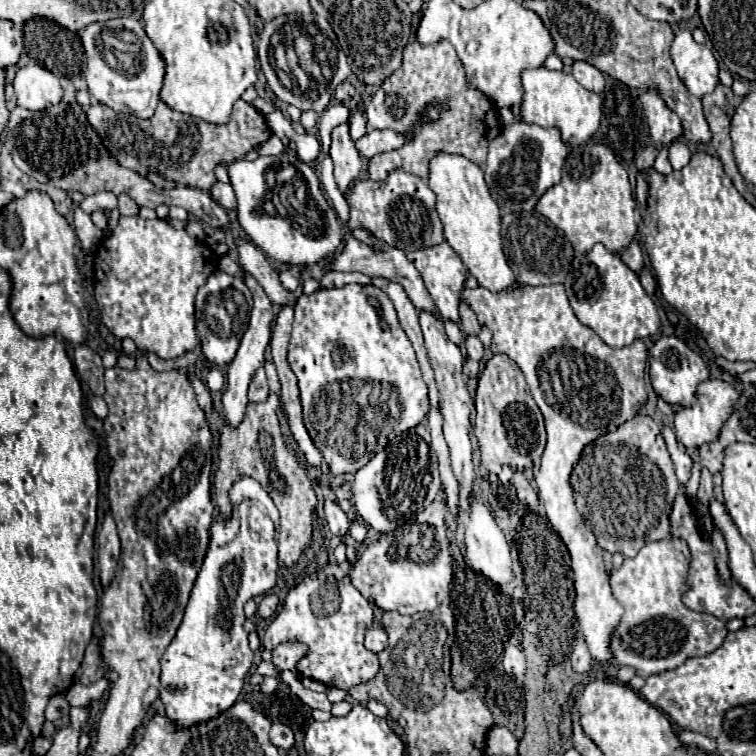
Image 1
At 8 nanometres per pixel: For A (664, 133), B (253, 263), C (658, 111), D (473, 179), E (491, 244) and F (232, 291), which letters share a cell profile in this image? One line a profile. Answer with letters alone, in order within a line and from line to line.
A C
B
D E
F

